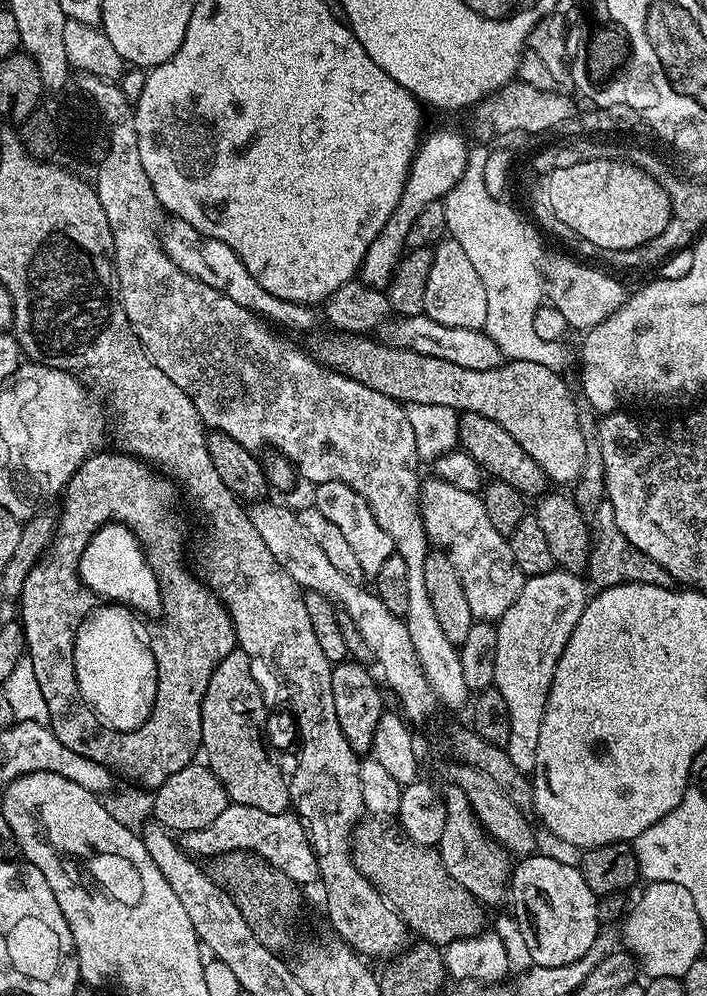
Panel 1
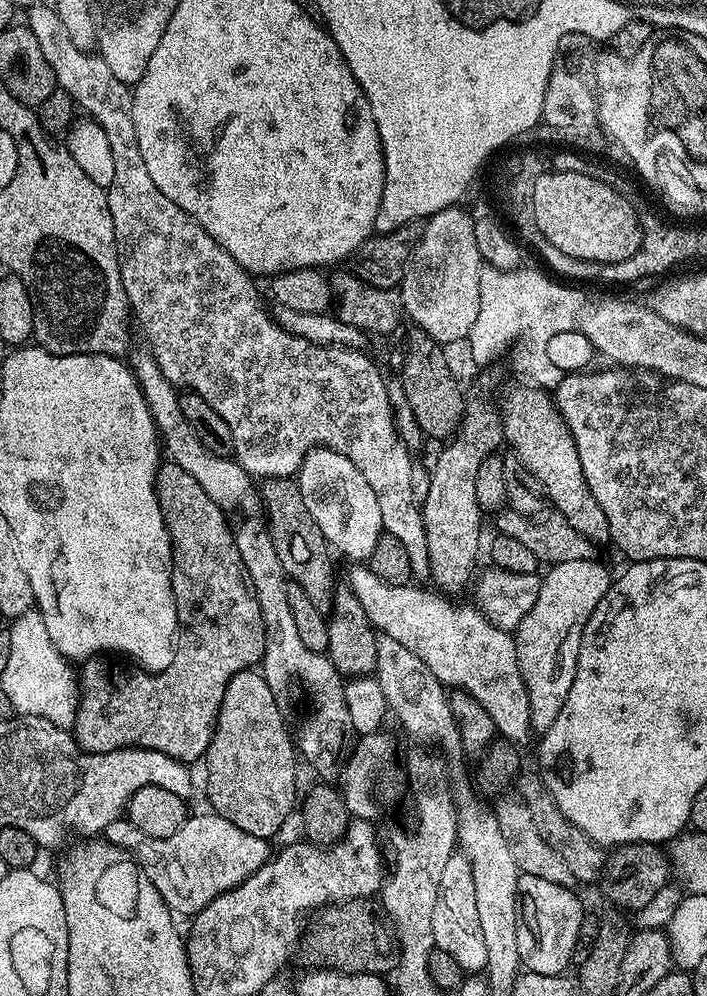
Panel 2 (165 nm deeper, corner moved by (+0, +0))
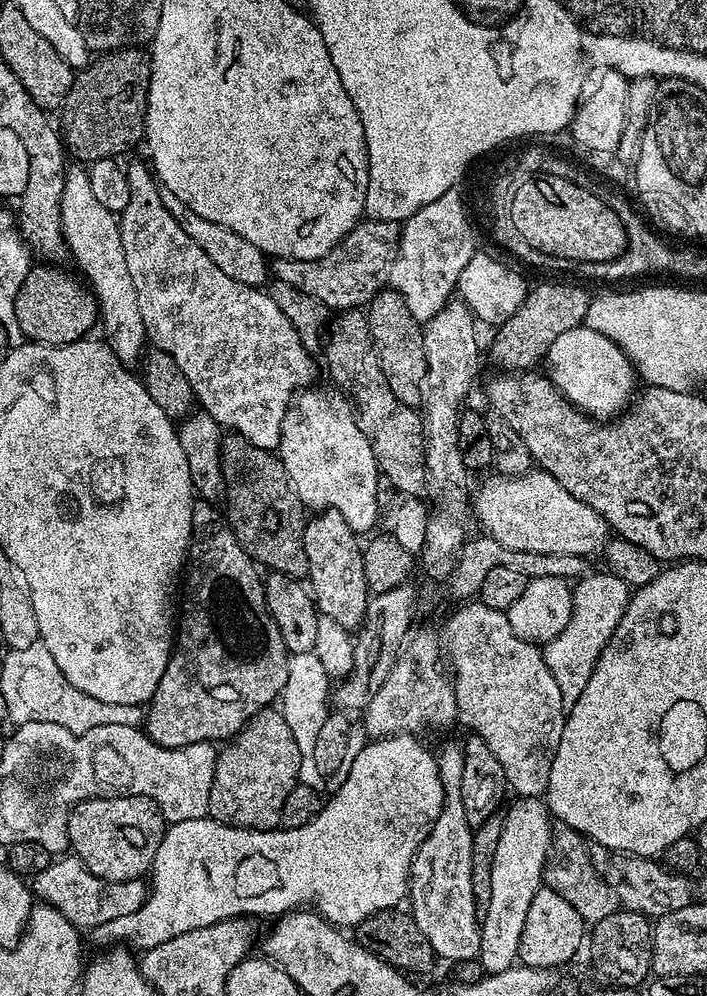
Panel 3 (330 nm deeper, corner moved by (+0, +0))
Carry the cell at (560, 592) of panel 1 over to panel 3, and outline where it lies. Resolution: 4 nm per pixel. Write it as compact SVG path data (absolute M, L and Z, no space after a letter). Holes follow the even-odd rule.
M607 570L599 571L589 571L575 581L570 622L566 622L558 638L542 648L546 666L550 674L554 674L554 682L558 682L558 690L562 690L562 698L568 706L578 702L578 694L586 690L586 682L590 682L590 674L594 674L594 666L610 642L630 599L629 586L622 578Z

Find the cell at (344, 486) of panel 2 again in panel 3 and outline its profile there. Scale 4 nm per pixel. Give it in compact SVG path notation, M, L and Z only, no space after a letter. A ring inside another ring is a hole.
M304 390L288 405L282 418L282 434L278 455L284 463L284 469L293 490L308 510L338 510L346 518L346 526L357 534L371 533L376 519L380 516L380 484L382 475L376 466L370 442L363 436L349 401L340 396L331 396L328 392Z

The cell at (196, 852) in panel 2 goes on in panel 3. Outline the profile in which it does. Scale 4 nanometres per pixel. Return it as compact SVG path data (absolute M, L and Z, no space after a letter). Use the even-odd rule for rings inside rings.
M74 854L53 859L42 874L31 877L30 887L37 901L49 904L78 930L99 930L104 924L123 921L126 914L134 914L148 897L149 885L143 879L123 880L115 884L94 874Z

